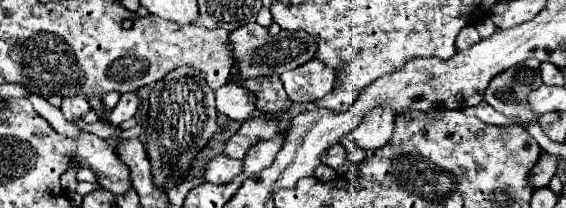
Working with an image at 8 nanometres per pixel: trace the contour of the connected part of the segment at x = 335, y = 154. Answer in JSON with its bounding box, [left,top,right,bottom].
[322,143,346,169]

